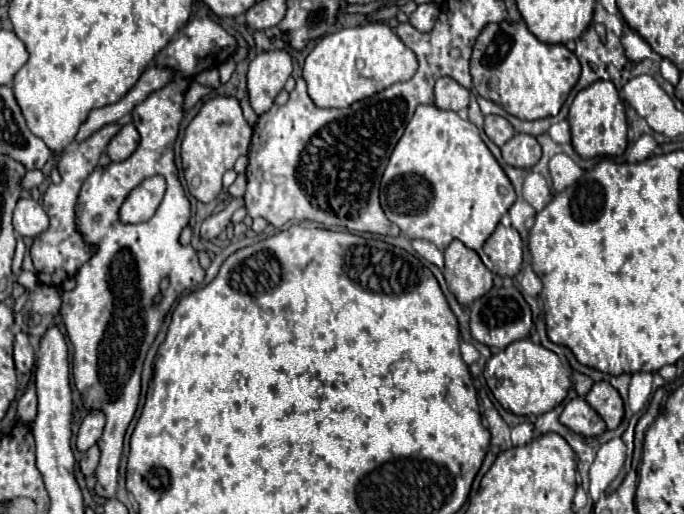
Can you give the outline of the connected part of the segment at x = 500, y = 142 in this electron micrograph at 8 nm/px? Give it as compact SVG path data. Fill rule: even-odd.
M486 116L484 132L496 146L504 146L514 136L512 124L502 116Z

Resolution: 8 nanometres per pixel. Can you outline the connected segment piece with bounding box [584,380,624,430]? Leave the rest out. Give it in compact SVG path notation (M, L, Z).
M606 380L596 382L584 400L602 416L608 430L614 430L622 422L624 404L620 394L610 386L610 382Z

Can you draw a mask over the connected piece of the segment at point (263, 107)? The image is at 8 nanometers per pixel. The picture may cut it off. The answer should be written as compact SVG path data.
M286 50L262 52L250 62L246 88L250 96L250 106L258 116L270 110L290 74L292 58Z

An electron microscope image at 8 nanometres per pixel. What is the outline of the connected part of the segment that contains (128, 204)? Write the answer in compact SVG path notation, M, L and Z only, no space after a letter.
M152 176L140 182L122 204L118 216L124 224L138 224L144 220L150 220L156 208L160 206L160 200L166 192L166 180L162 176Z

